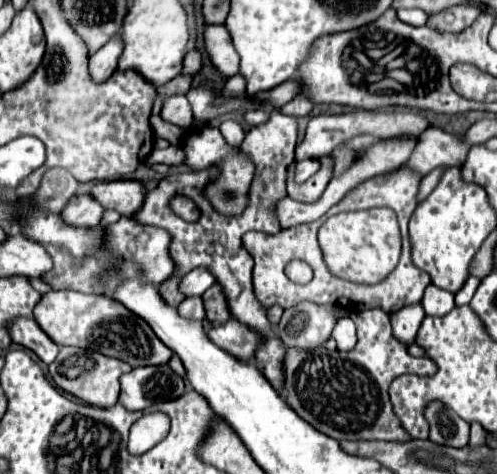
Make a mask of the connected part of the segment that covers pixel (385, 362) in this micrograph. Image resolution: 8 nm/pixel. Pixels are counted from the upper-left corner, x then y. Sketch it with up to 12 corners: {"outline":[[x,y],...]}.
{"outline":[[385,311],[347,353],[285,347],[281,395],[337,441],[411,441],[389,385],[431,377]]}

